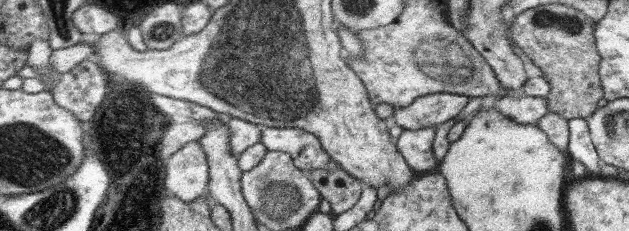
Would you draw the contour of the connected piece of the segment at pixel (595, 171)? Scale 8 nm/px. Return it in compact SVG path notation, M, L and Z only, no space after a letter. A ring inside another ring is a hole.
M572 118L567 120L568 144L567 152L570 161L581 162L586 170L586 175L599 176L602 163L591 143L587 122L583 118Z

